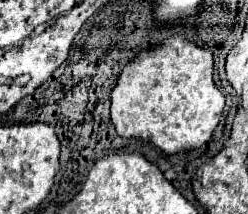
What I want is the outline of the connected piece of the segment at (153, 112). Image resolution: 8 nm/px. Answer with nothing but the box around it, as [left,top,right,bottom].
[111,36,225,154]

